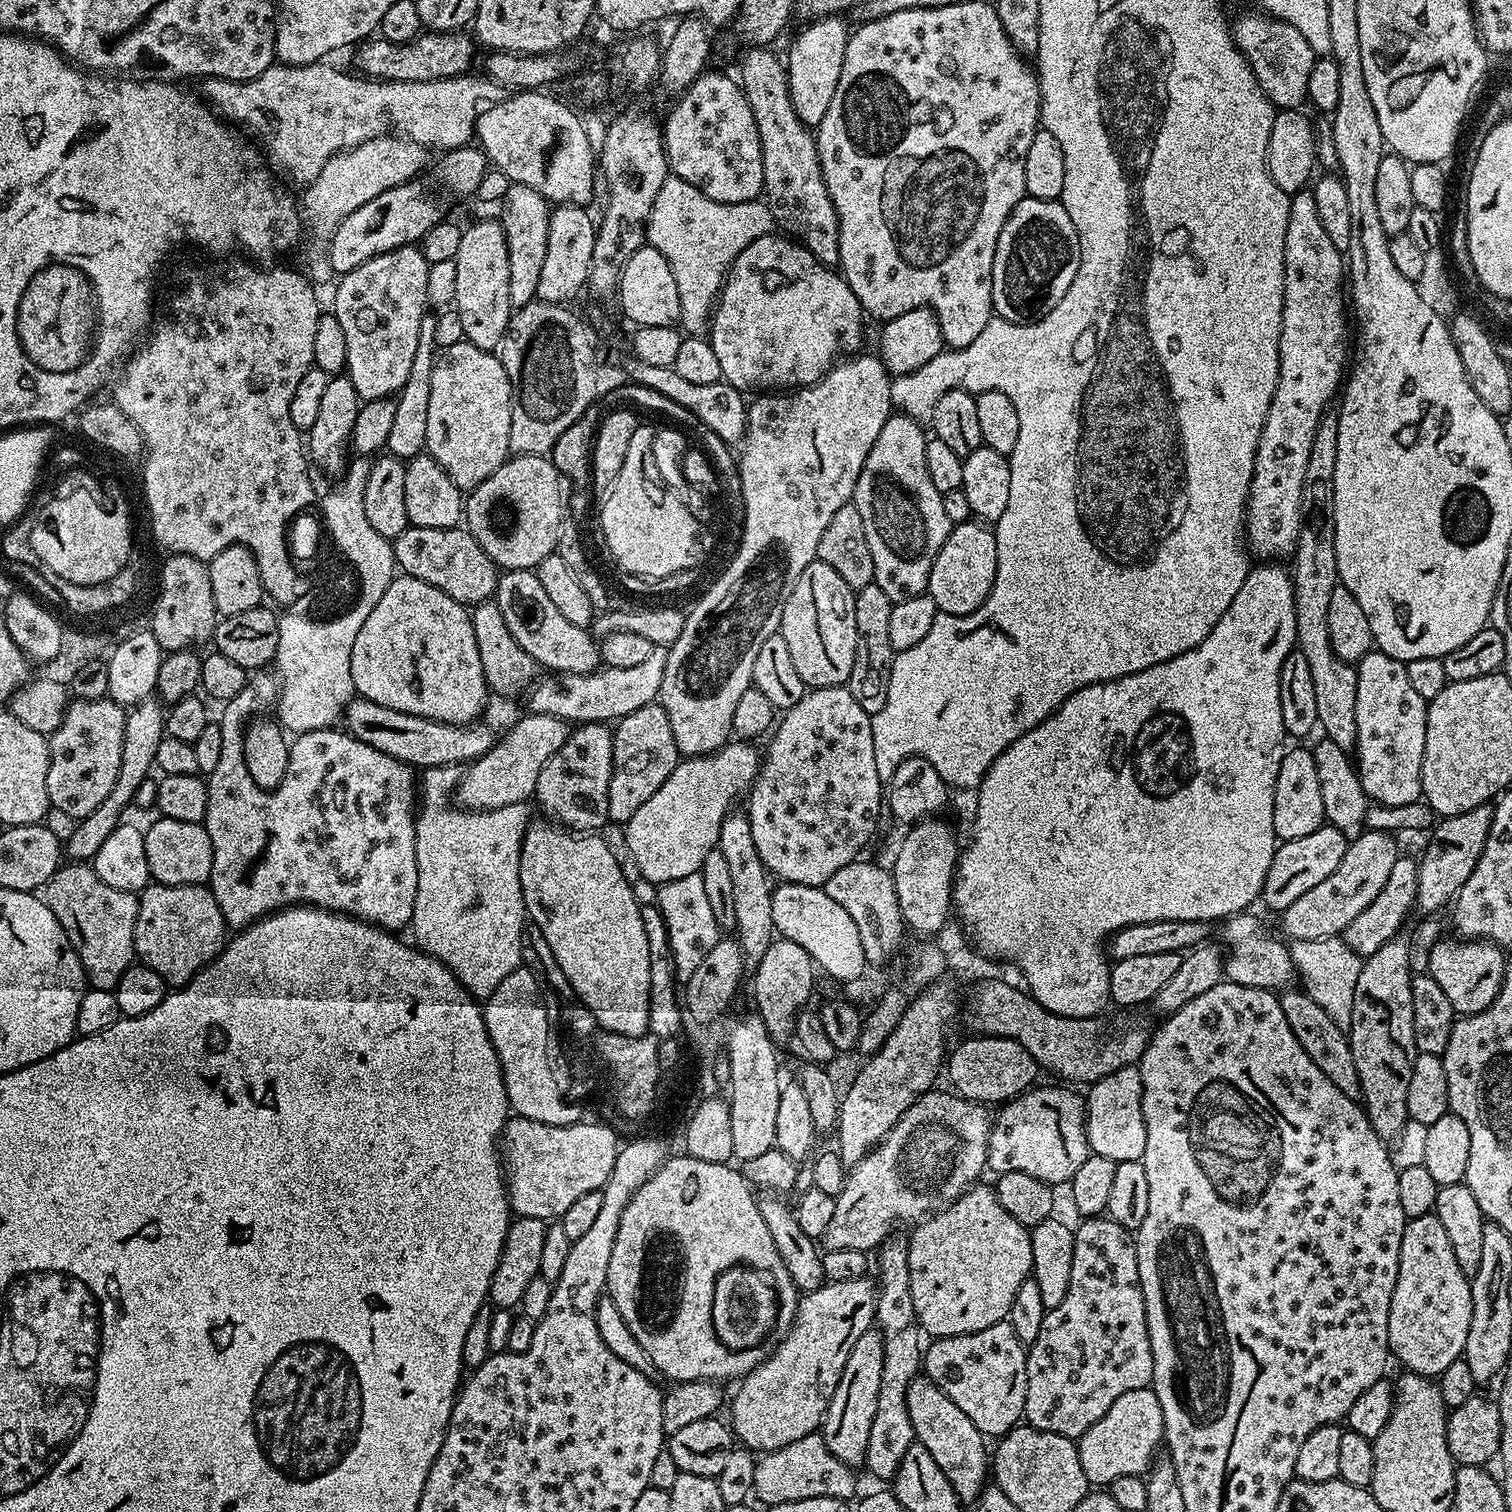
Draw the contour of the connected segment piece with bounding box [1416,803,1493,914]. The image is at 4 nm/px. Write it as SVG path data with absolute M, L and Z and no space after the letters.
M1486 803L1474 810L1466 810L1462 814L1443 817L1431 829L1432 841L1425 846L1424 857L1419 857L1418 860L1420 869L1416 908L1422 910L1421 913L1436 914L1440 912L1439 908L1447 909L1455 901L1462 886L1466 886L1466 878L1470 878L1470 874L1474 874L1474 866L1478 866L1482 846L1486 846L1486 838L1490 834L1492 810L1493 805Z

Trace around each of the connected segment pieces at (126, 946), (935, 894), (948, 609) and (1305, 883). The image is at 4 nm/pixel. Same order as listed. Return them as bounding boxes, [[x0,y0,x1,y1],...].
[[46,862,139,990],[890,818,958,938],[927,522,998,616],[1262,826,1349,913]]

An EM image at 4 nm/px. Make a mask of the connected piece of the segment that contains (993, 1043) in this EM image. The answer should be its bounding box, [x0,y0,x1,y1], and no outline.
[946,1034,1038,1106]

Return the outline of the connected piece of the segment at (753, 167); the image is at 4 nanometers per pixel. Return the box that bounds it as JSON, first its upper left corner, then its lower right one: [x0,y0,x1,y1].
[662,71,764,204]

